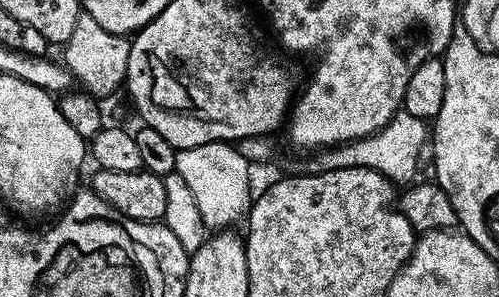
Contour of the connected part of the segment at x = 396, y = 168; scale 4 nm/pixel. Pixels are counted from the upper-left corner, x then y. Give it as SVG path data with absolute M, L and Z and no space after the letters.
M400 111L380 131L370 137L348 141L344 145L335 145L323 149L317 154L313 168L343 169L344 167L368 167L372 171L380 171L395 186L406 187L415 180L418 168L422 165L422 152L428 149L428 125L416 115L408 115Z

